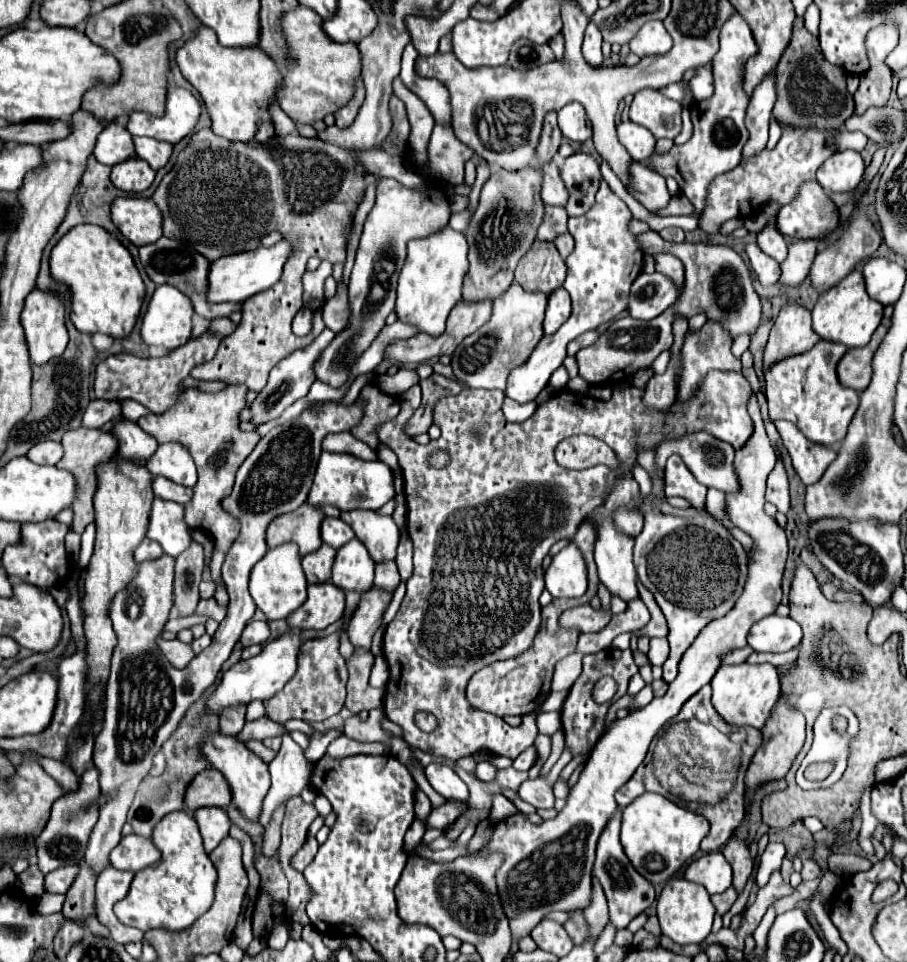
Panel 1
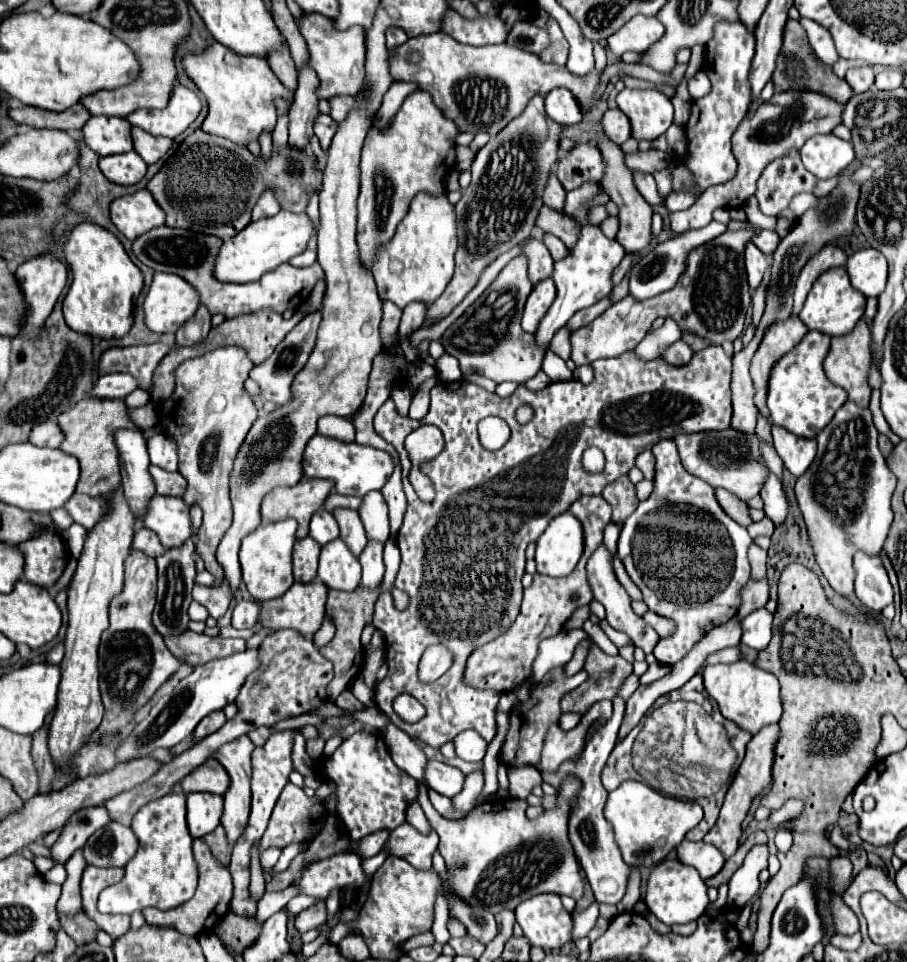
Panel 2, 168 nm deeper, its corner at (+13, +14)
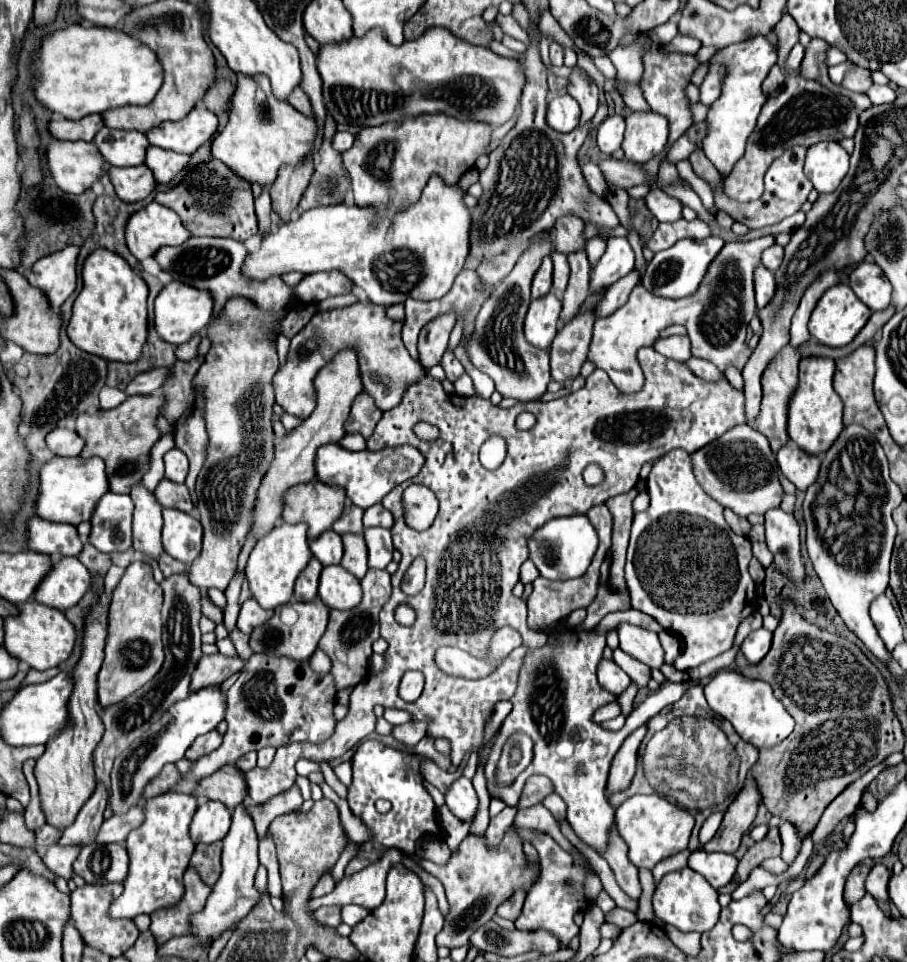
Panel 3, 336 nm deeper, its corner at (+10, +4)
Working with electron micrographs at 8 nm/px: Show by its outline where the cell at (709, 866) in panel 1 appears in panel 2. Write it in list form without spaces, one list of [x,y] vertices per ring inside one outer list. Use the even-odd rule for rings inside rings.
[[[682,841],[678,845],[676,853],[678,853],[678,859],[684,865],[690,865],[690,867],[698,869],[702,879],[714,877],[724,867],[724,863],[726,863],[724,855],[714,845],[708,845],[704,841],[698,841],[698,843]]]

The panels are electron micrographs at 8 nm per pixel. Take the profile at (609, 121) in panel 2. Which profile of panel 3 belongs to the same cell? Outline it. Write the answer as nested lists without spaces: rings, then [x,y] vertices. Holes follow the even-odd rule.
[[[609,115],[597,131],[597,145],[605,155],[613,155],[617,149],[621,149],[625,135],[625,121],[621,115]]]

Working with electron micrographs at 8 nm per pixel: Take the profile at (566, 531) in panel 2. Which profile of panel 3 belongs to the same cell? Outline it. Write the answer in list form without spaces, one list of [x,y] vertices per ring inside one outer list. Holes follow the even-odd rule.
[[[585,515],[557,517],[545,523],[537,533],[533,533],[533,539],[529,539],[529,559],[535,563],[539,573],[551,581],[575,579],[587,571],[597,551],[597,543],[597,531]]]

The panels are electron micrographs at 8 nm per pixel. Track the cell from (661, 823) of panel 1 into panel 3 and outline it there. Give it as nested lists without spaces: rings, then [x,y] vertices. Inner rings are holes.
[[[633,795],[625,799],[615,811],[615,825],[621,839],[629,847],[629,861],[637,869],[653,869],[659,861],[687,849],[695,819],[681,807],[669,803],[665,797],[651,795]]]

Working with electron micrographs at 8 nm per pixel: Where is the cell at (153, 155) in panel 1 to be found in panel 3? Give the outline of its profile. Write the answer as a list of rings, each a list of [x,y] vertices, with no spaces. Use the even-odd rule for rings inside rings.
[[[155,145],[147,147],[145,165],[151,167],[157,183],[169,183],[183,167],[187,167],[187,163],[189,163],[189,155],[167,151]]]

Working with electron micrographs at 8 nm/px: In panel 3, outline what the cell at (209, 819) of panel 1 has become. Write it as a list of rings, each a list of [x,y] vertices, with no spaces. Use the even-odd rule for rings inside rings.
[[[205,801],[197,807],[191,823],[193,843],[215,843],[223,839],[231,825],[229,809],[219,801]]]

